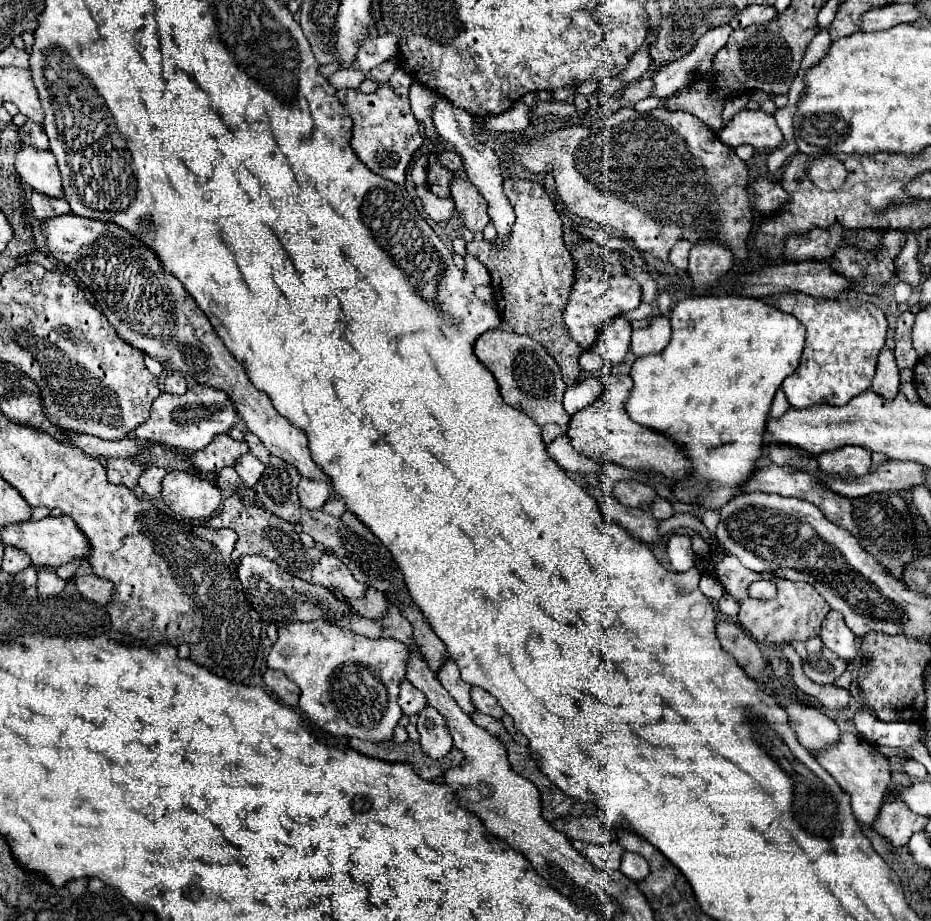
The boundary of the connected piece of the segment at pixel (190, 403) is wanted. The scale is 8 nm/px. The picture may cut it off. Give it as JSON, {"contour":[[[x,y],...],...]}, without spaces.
{"contour":[[[192,386],[186,394],[162,394],[152,404],[150,418],[140,424],[134,434],[140,440],[158,442],[178,452],[200,452],[210,440],[218,434],[226,434],[238,420],[238,412],[234,412],[234,404],[230,404],[224,392],[206,388],[206,386]]]}

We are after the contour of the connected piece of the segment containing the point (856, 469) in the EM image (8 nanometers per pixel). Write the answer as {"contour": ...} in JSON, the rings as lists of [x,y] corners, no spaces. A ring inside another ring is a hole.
{"contour":[[[846,446],[840,450],[832,450],[832,452],[824,452],[818,456],[818,468],[824,474],[834,474],[834,476],[864,476],[870,472],[872,468],[872,460],[870,460],[872,452],[866,452],[864,448],[858,446]]]}

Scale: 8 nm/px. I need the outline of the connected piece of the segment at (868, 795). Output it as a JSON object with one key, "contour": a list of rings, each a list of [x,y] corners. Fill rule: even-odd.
{"contour":[[[842,732],[836,746],[814,752],[814,758],[840,784],[840,788],[846,794],[850,794],[852,812],[854,812],[856,820],[860,820],[866,826],[872,826],[874,816],[878,814],[878,810],[884,802],[886,790],[890,788],[890,772],[892,770],[890,770],[890,762],[886,760],[886,756],[882,756],[876,746],[866,744],[866,740],[862,740],[858,734]]]}

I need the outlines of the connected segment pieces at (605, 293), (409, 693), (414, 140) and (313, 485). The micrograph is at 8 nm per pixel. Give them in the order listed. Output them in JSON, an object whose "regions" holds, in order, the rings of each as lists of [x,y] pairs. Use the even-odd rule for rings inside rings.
{"regions":[[[[580,240],[578,244],[574,242],[572,244],[574,248],[570,248],[570,254],[572,254],[572,262],[576,266],[574,270],[574,284],[572,284],[572,292],[568,294],[568,304],[562,312],[562,318],[564,318],[564,324],[570,332],[570,338],[582,346],[582,348],[592,348],[596,344],[596,338],[598,334],[608,326],[608,322],[616,316],[622,316],[630,310],[636,310],[640,300],[642,300],[642,290],[640,290],[640,284],[632,278],[628,278],[626,270],[622,268],[622,260],[618,258],[616,266],[612,266],[612,272],[610,276],[606,276],[604,272],[600,270],[594,270],[590,268],[588,264],[588,256],[592,254],[600,254],[604,248],[598,244],[598,242],[592,242],[592,240]]],[[[408,680],[400,686],[400,708],[406,716],[420,714],[426,708],[426,696],[422,696],[422,692],[418,692]]],[[[380,86],[374,94],[364,94],[360,90],[338,90],[346,112],[354,120],[350,146],[356,156],[378,176],[404,184],[406,168],[414,156],[414,152],[422,146],[420,122],[414,118],[410,110],[410,102],[404,96],[398,96],[390,86]]],[[[302,478],[298,484],[300,504],[306,510],[320,510],[324,502],[330,498],[330,486],[324,480],[308,480]]]]}

